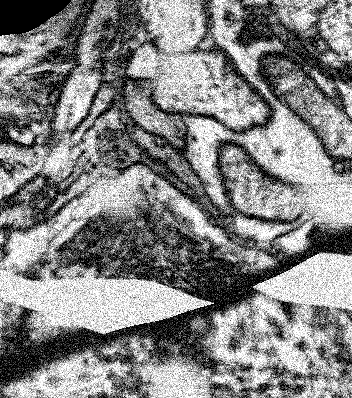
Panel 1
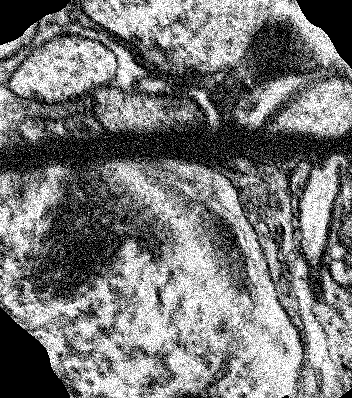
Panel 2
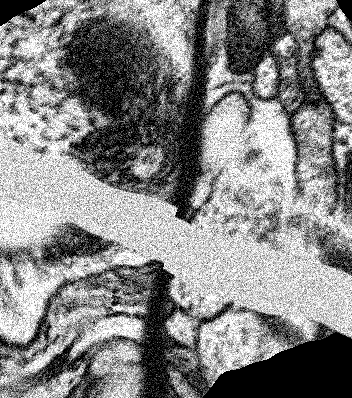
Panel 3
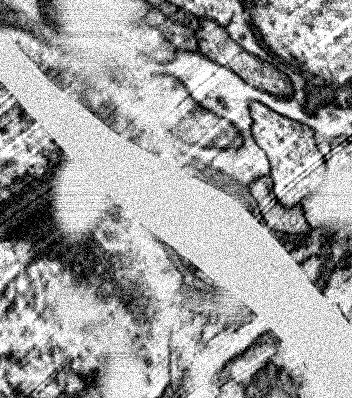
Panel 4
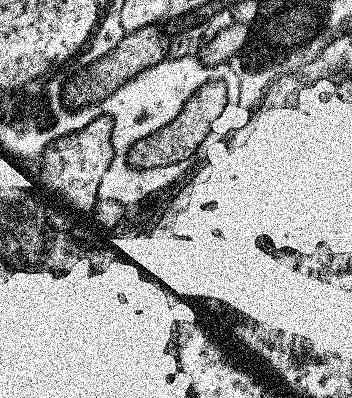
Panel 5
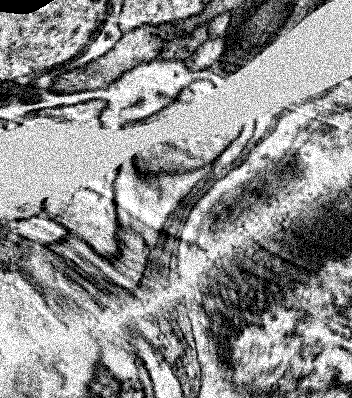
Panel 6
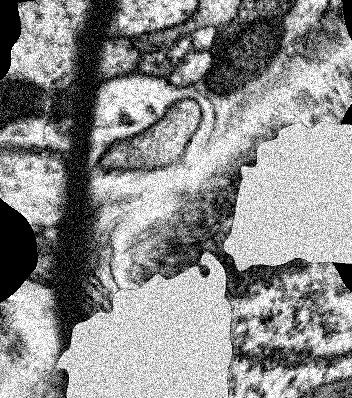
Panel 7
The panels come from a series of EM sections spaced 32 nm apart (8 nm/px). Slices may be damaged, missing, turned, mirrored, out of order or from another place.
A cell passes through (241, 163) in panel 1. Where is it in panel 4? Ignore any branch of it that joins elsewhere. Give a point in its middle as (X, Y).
(199, 128)

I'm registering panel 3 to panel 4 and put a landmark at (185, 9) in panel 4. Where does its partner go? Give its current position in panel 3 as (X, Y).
(317, 84)

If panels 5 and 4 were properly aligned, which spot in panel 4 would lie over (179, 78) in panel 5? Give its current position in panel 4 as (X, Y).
(189, 69)

